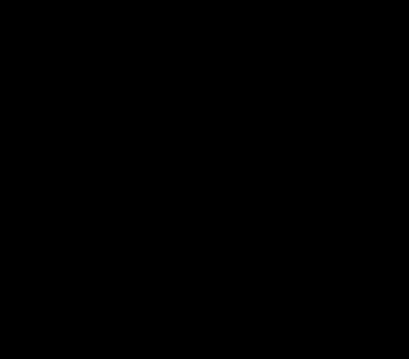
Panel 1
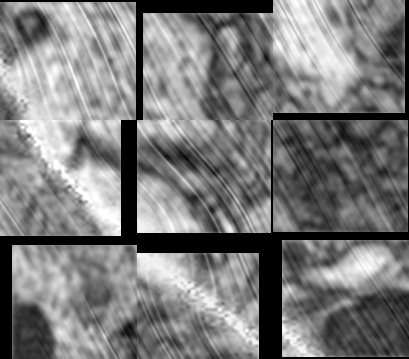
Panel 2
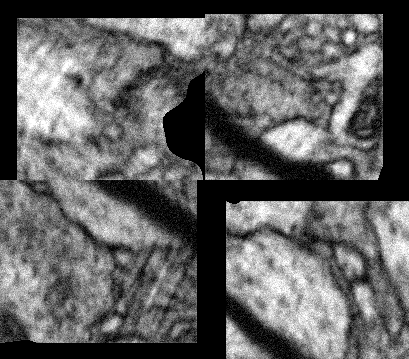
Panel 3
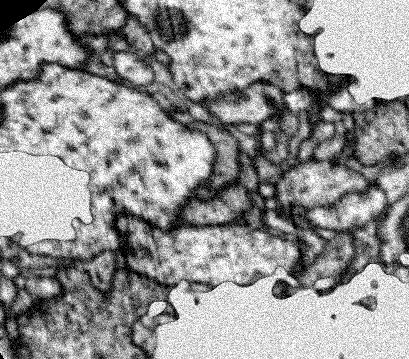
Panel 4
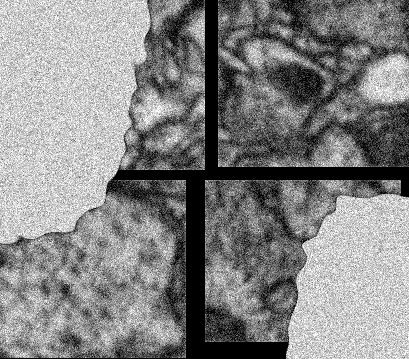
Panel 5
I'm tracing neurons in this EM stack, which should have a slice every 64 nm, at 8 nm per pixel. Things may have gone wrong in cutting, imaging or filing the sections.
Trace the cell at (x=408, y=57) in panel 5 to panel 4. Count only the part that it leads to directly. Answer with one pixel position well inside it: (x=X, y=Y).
(x=353, y=212)

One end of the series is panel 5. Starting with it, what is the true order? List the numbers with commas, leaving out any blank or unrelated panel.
5, 3, 2, 4

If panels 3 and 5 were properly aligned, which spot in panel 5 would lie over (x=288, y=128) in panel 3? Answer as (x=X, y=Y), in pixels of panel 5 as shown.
(x=388, y=61)

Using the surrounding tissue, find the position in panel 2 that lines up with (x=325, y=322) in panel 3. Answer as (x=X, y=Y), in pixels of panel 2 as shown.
(x=185, y=61)

